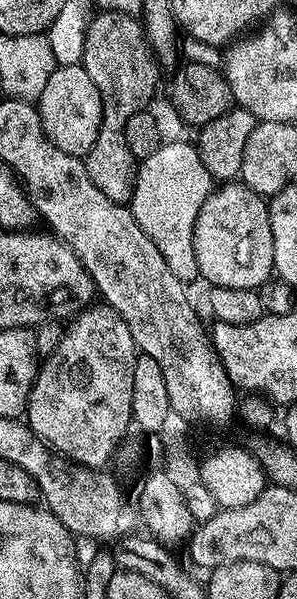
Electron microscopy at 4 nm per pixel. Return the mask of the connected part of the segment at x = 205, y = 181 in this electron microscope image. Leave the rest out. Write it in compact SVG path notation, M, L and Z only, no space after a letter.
M169 142L141 159L134 176L134 195L128 205L136 224L144 228L148 240L160 248L160 256L168 260L168 268L172 268L182 282L190 284L193 278L199 277L194 247L196 216L210 194L212 179L208 168L204 168L204 160L200 160L197 145Z

